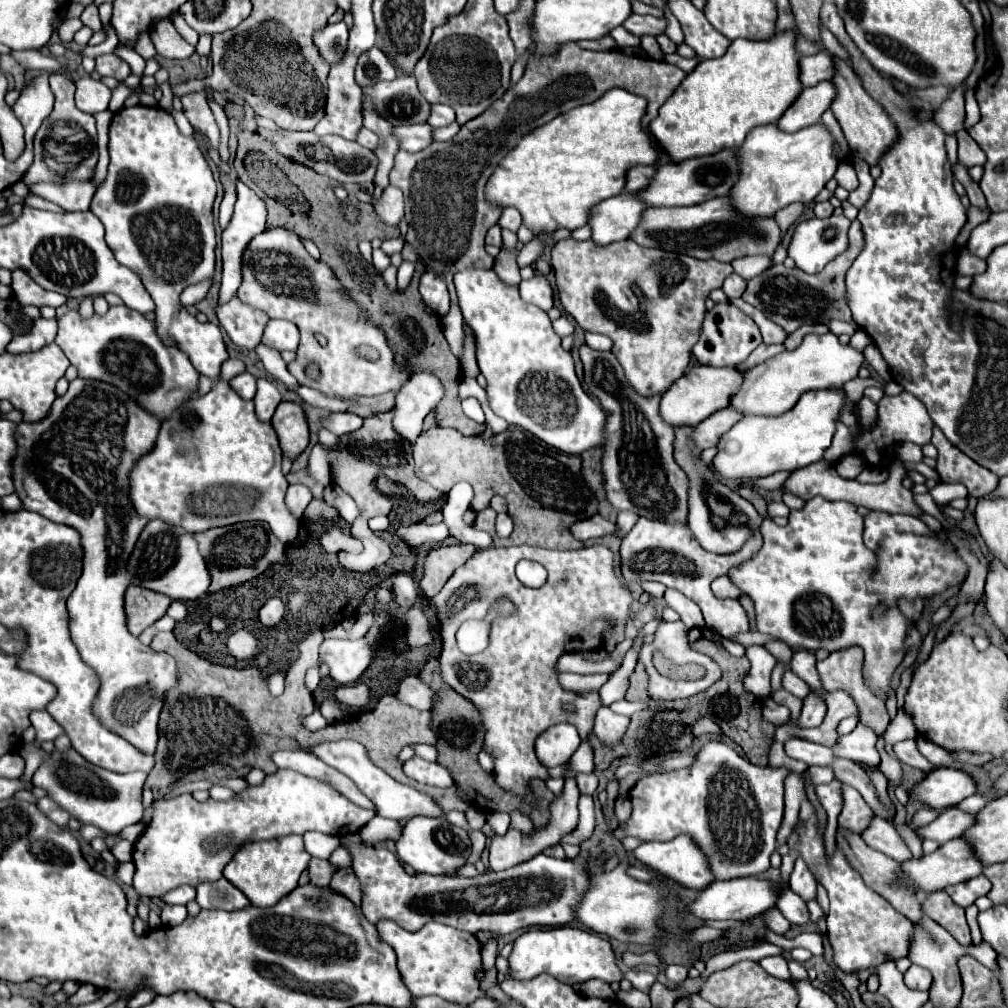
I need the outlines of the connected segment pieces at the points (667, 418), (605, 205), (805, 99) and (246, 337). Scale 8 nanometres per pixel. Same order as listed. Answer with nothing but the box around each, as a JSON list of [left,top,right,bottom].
[[661,365,741,427],[587,193,647,247],[777,81,835,133],[217,297,269,349]]

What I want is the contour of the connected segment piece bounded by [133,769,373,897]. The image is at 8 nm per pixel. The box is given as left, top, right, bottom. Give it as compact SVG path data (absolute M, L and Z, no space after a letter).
M279 769L267 775L263 785L249 787L231 801L209 799L199 803L191 793L157 799L153 817L133 847L133 863L137 869L133 887L143 897L161 897L179 885L217 881L223 877L223 867L243 843L275 839L289 833L303 835L305 831L343 837L357 833L369 819L373 819L373 811L357 807L323 781L291 769Z

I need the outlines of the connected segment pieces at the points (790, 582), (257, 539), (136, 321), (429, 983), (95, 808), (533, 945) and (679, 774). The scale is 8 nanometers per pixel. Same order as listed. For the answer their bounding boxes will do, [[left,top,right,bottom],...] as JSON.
[[729,497,909,699],[195,521,289,593],[55,305,199,419],[377,919,489,1005],[33,747,147,835],[509,927,623,983],[611,741,789,881]]

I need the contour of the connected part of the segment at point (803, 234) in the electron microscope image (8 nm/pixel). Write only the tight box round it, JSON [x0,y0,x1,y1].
[789,215,851,273]

